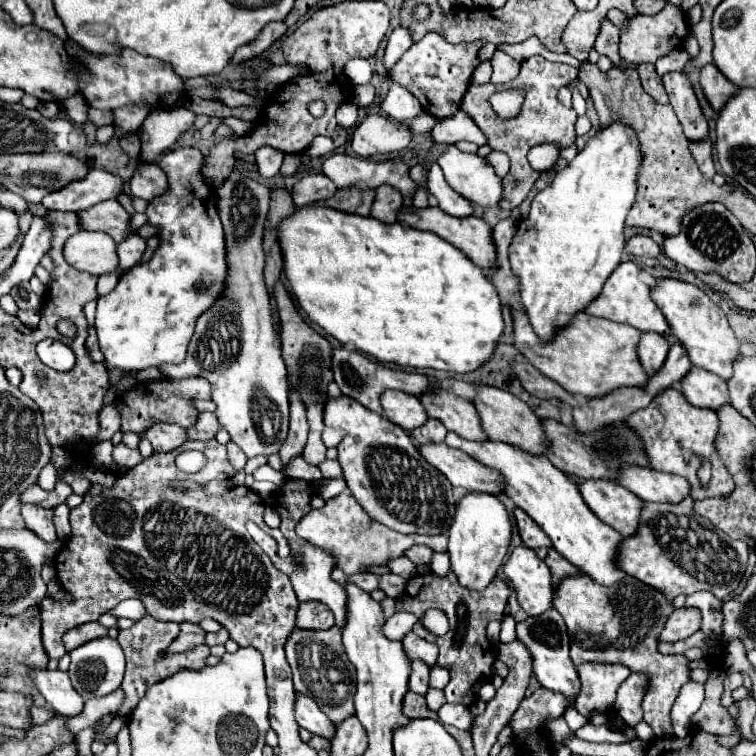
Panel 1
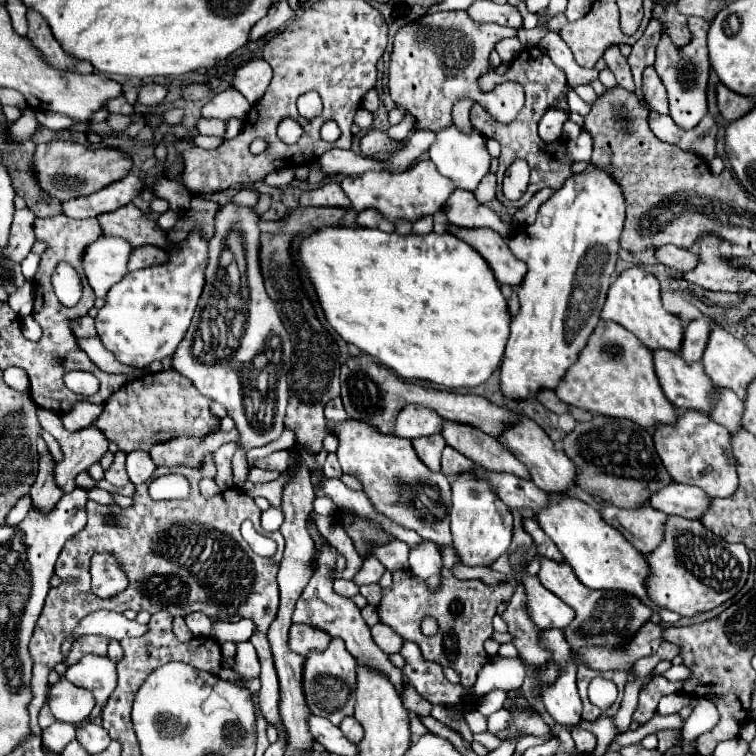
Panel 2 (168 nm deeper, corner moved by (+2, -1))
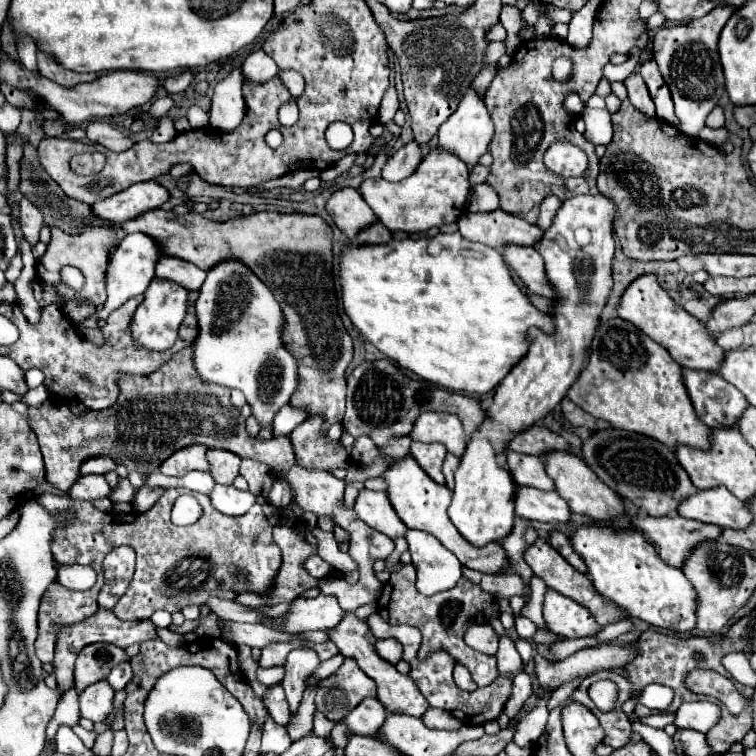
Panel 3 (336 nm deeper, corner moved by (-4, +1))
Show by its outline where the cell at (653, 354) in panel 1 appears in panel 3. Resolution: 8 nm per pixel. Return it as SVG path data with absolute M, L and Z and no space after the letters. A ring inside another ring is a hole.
M683 369L683 381L699 419L711 429L735 427L749 407L747 399L721 375Z

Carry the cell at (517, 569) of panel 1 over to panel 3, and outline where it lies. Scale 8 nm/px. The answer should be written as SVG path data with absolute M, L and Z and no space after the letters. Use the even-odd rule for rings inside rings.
M547 589L547 593L545 593L543 617L553 633L563 635L567 639L593 637L603 629L587 607L583 607L551 589Z

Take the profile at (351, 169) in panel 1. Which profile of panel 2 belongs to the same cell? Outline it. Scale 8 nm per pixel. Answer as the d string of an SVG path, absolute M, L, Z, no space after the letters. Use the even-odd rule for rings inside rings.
M421 159L413 165L413 169L403 171L403 173L389 173L389 171L367 171L363 175L347 175L341 181L341 189L345 191L345 195L349 197L351 205L355 211L363 211L363 209L379 209L389 221L397 221L397 219L409 219L415 221L423 215L433 215L437 209L443 207L445 199L453 193L453 183L449 183L449 179L445 179L437 167L433 165L433 161L429 159Z

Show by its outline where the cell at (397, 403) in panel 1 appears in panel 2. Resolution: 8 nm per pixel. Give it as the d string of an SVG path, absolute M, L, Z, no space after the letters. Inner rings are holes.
M409 405L403 407L395 421L395 435L417 439L423 435L433 435L441 431L441 417L435 411L429 411L425 407Z

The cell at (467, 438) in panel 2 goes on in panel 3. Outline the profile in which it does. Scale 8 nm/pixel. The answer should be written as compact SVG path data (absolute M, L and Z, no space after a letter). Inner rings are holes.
M509 451L509 469L517 485L535 487L541 491L555 491L553 479L545 473L545 463L541 457L527 457L523 453Z

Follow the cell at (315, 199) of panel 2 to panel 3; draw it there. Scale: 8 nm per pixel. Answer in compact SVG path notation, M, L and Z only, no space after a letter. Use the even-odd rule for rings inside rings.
M341 189L331 195L327 201L327 211L333 217L335 225L349 237L353 239L359 229L363 231L365 227L373 225L377 221L375 213L371 207L363 201L357 189Z

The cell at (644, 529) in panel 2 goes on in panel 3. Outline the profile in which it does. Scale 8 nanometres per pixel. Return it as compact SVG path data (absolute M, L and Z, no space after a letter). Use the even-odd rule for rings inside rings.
M639 515L633 519L633 525L655 545L661 559L677 569L683 569L687 557L697 545L705 541L717 541L723 533L723 529L715 525L683 519L679 515L661 519Z

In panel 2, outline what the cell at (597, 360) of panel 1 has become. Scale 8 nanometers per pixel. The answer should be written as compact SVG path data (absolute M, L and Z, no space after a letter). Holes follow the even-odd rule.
M599 321L591 333L587 345L579 353L575 365L571 365L565 377L555 387L557 397L563 403L579 409L595 411L599 415L631 419L641 427L655 427L659 423L675 423L677 409L663 395L653 369L653 351L613 321Z

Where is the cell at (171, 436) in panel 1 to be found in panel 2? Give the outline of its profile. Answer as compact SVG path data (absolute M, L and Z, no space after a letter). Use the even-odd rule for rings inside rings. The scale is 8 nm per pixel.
M229 431L229 433L215 433L209 435L205 439L201 437L175 437L163 443L155 443L151 447L151 457L155 461L155 465L189 465L189 467L197 467L201 465L203 457L207 453L217 451L223 443L227 441L237 441L237 431Z

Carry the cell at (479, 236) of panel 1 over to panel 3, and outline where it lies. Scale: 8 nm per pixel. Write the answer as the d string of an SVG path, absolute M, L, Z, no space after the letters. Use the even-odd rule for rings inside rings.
M507 245L507 249L503 249L503 259L509 265L509 269L513 269L521 277L521 281L527 285L527 289L531 293L543 295L547 299L557 297L555 289L547 281L545 261L535 249L519 247L519 245Z

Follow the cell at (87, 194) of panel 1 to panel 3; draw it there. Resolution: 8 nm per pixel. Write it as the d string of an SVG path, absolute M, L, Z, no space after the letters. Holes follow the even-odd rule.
M147 181L147 183L131 185L129 189L125 189L123 193L117 193L115 197L111 199L107 197L95 203L93 213L103 219L125 223L125 221L137 219L139 215L151 209L159 209L165 201L169 201L169 191L155 181Z

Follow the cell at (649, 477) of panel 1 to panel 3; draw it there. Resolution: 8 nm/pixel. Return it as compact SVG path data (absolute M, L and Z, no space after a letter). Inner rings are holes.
M727 489L697 491L679 505L679 515L701 523L713 523L723 529L747 529L753 523L749 507Z

